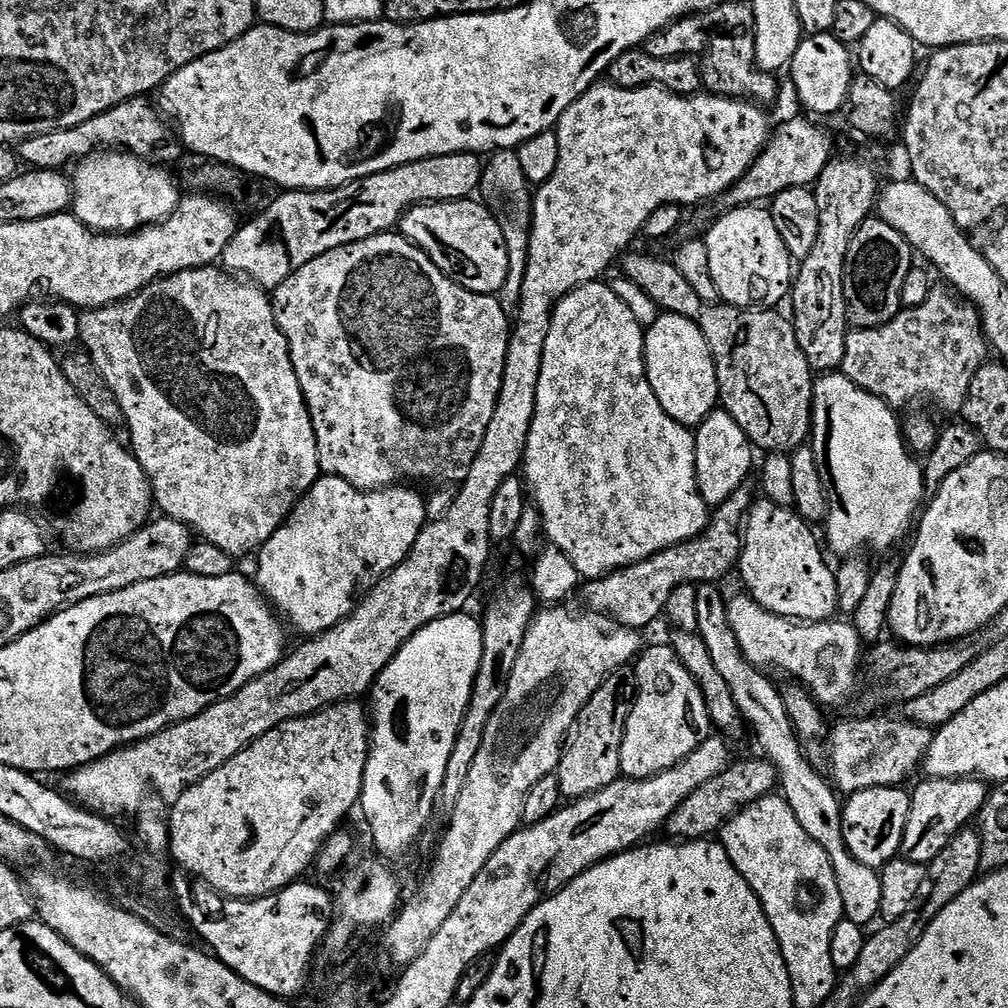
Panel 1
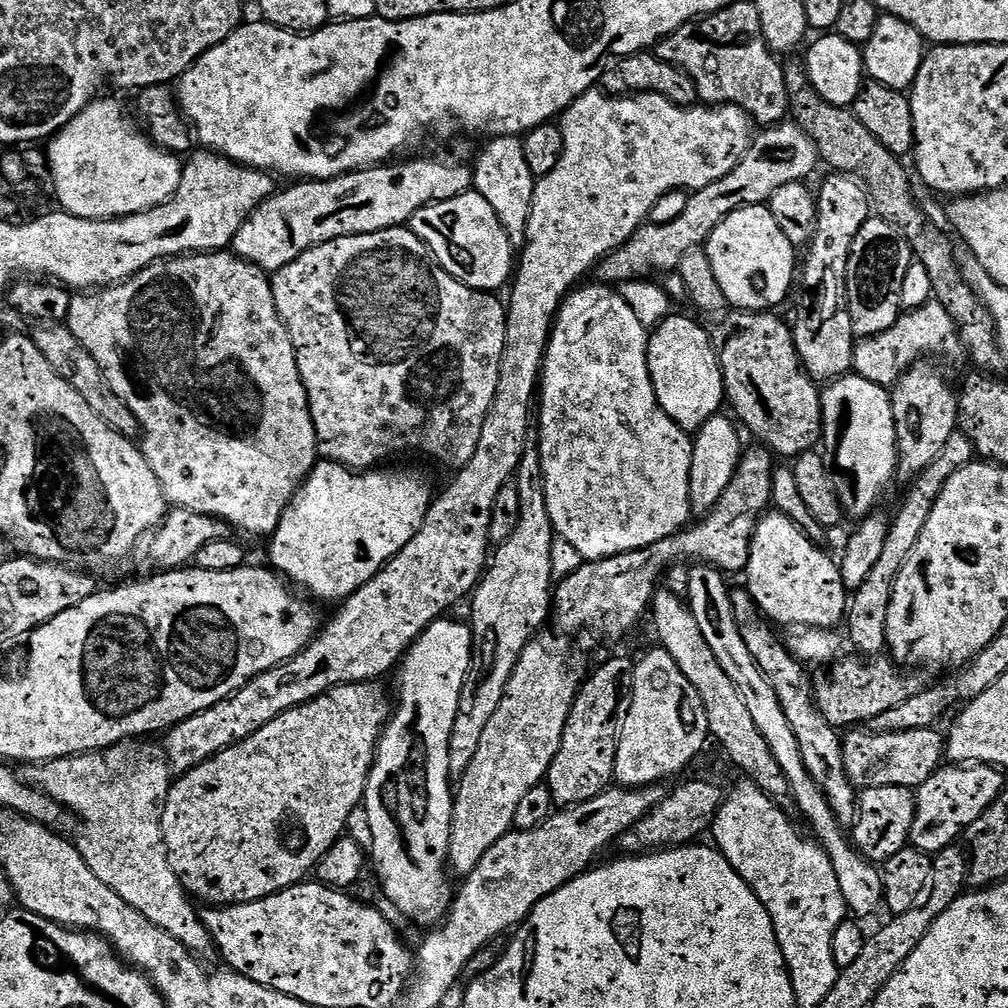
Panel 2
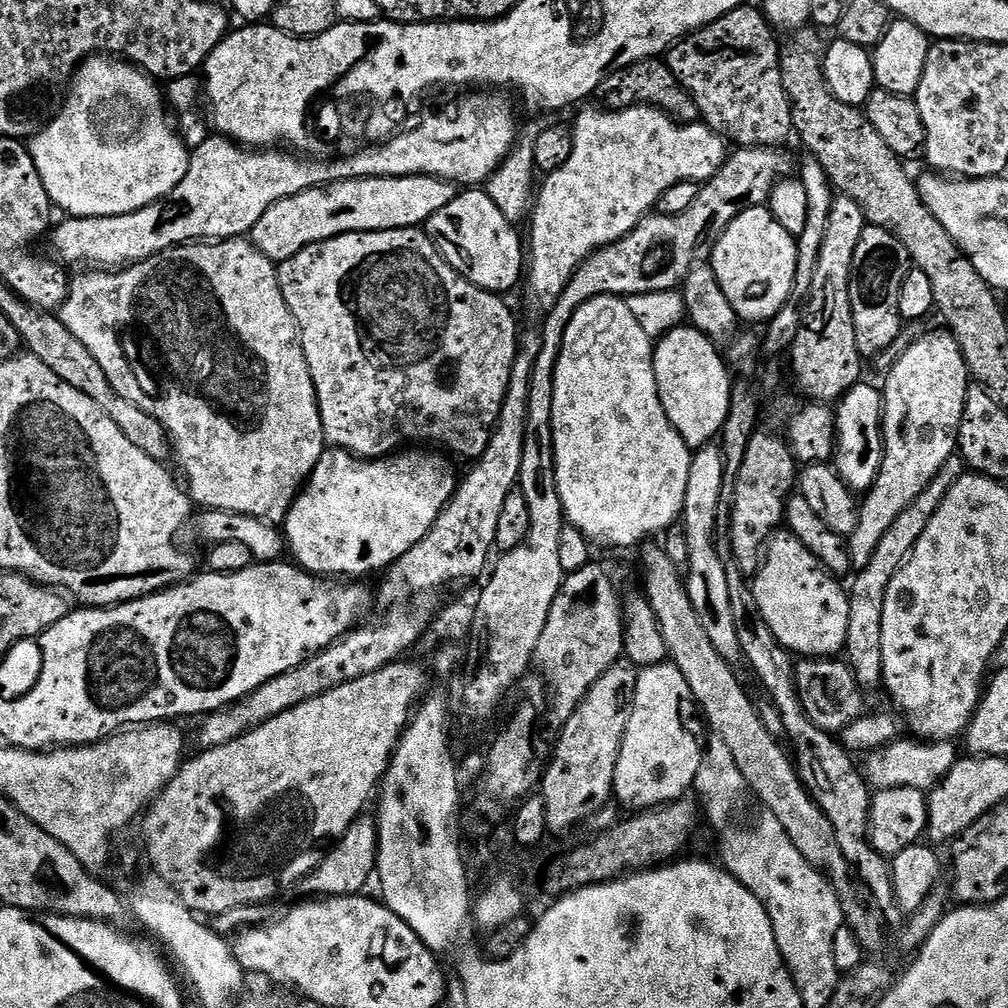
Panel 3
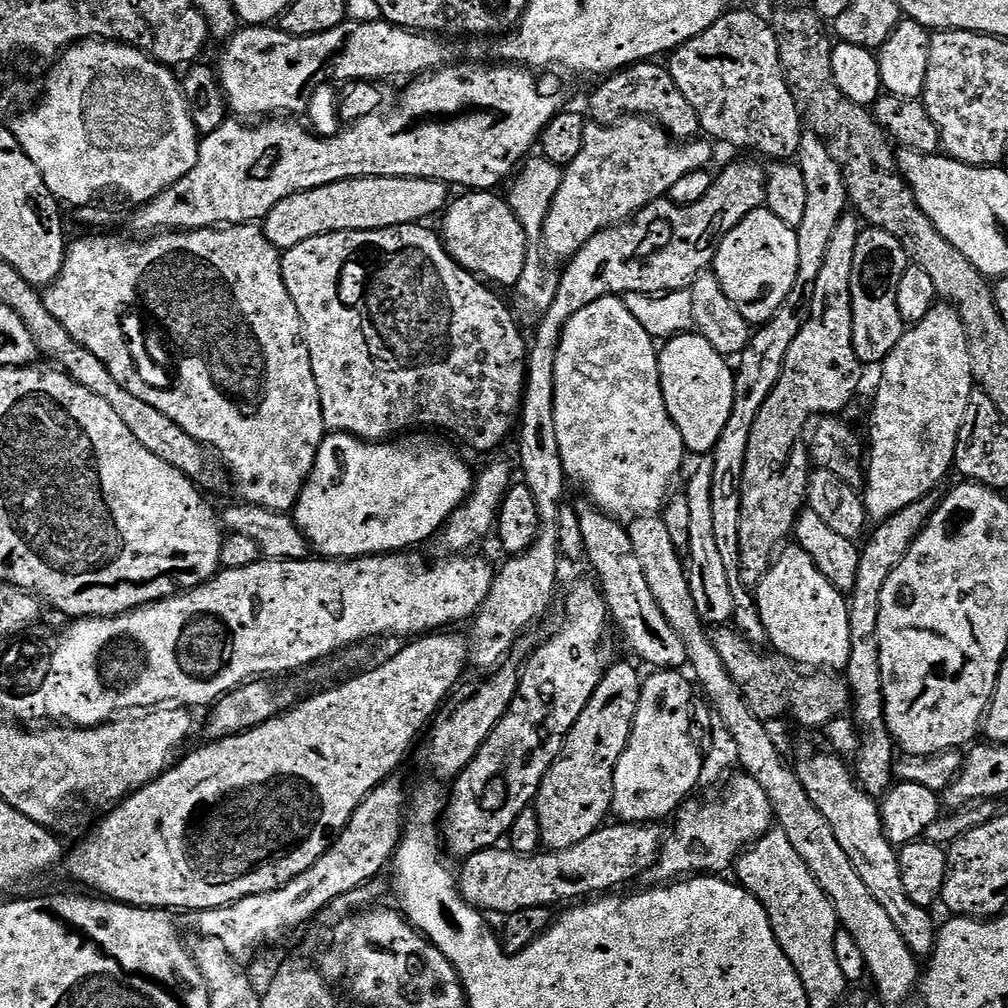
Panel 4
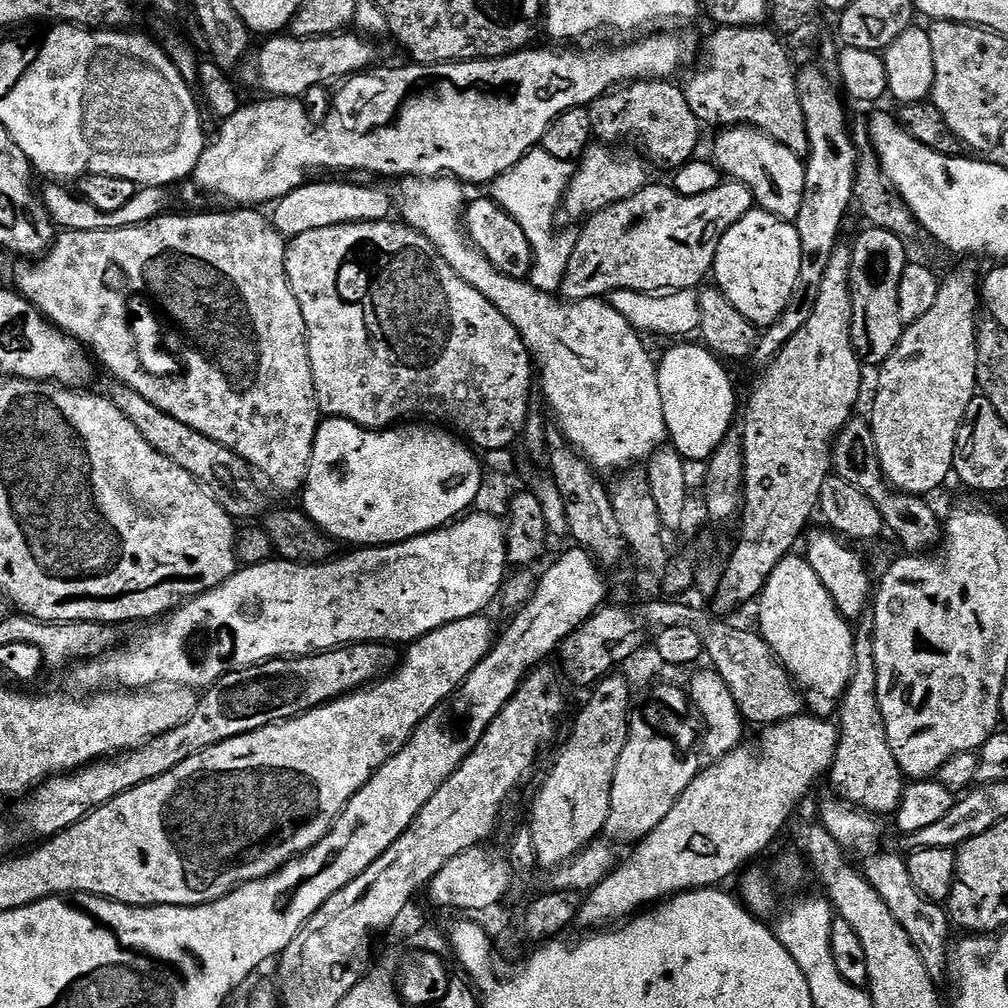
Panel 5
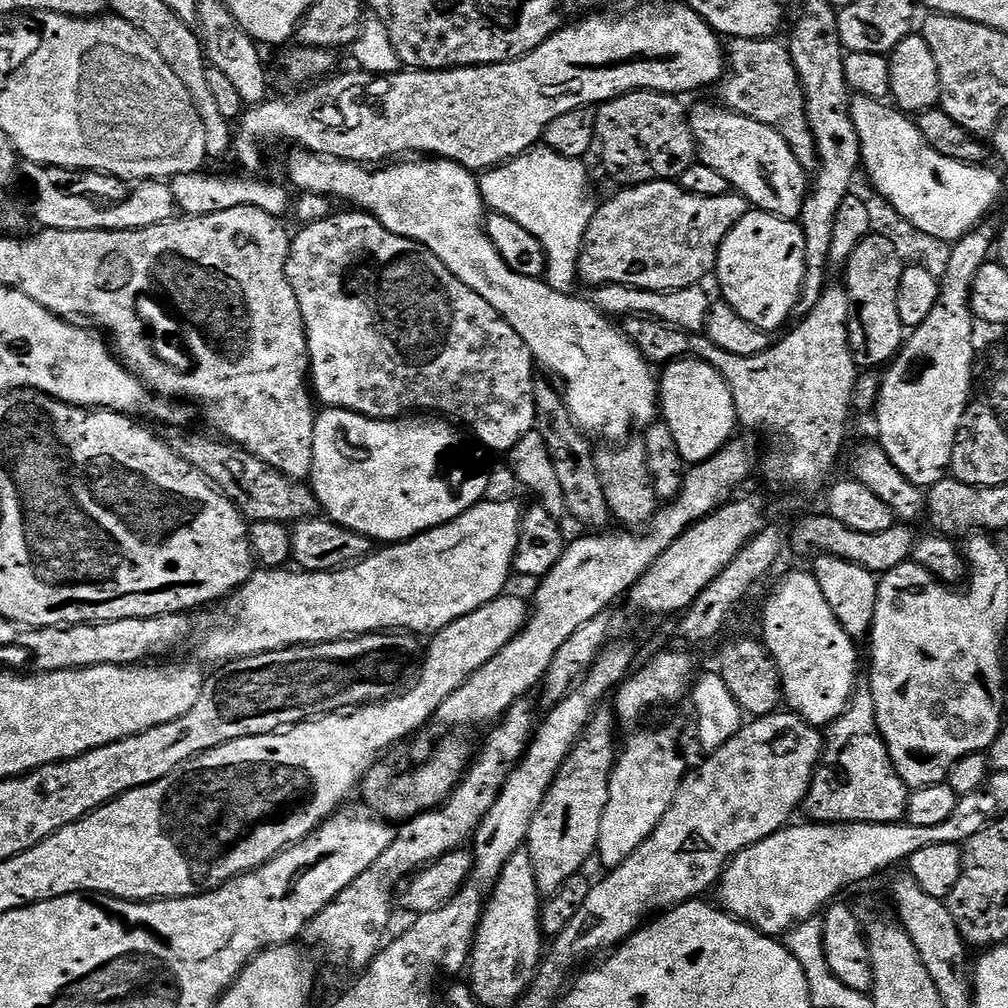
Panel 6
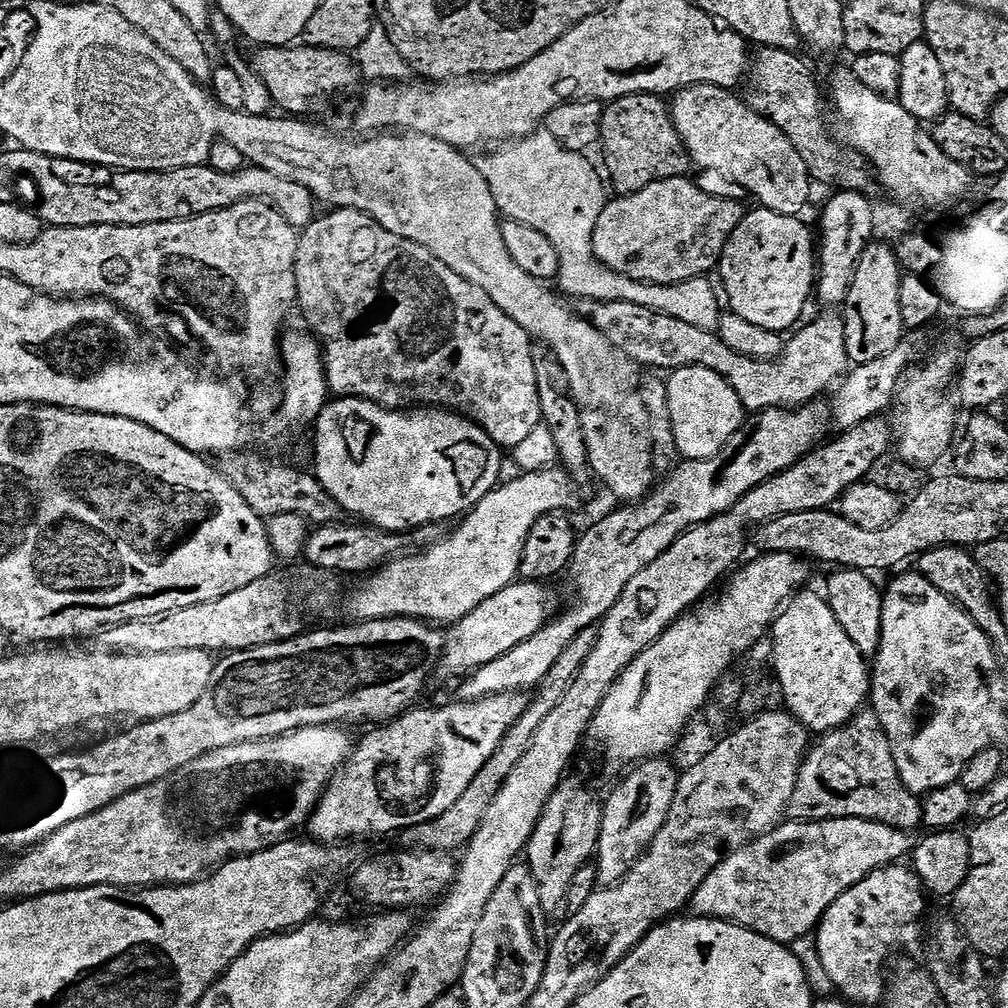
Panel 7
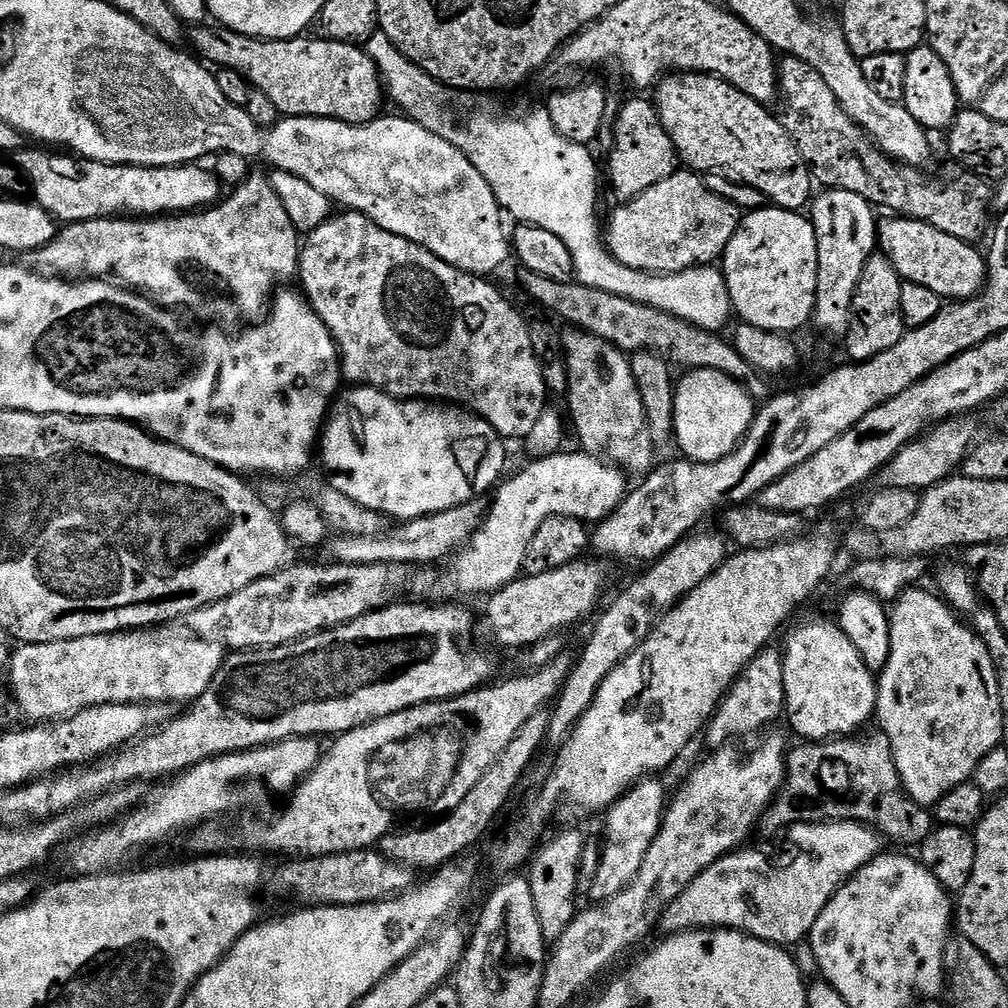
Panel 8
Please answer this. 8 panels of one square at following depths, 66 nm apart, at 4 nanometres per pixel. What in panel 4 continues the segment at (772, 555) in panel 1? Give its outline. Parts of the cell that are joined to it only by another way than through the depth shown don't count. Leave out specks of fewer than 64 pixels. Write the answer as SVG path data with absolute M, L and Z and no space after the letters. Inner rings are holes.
M799 546L791 547L785 547L773 559L767 574L754 588L762 626L766 626L768 644L776 647L773 649L779 655L812 670L847 669L850 618L845 593L827 580L806 550Z

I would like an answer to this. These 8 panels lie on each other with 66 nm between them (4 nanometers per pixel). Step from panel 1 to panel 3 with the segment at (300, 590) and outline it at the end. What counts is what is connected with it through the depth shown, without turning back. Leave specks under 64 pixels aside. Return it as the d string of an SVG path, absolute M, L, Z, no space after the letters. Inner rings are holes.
M329 447L320 456L311 476L300 490L291 510L282 521L286 548L291 559L305 572L325 578L368 578L371 572L383 573L402 554L406 554L434 526L438 514L452 500L458 472L432 452L400 450L391 456L361 458L344 448Z

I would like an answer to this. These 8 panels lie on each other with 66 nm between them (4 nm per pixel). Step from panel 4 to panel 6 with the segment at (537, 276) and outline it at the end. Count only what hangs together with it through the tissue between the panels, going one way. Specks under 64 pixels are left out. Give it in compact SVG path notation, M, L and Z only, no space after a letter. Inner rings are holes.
M537 146L524 152L521 156L515 156L499 168L489 168L479 177L480 193L485 205L493 213L510 218L522 226L538 242L542 242L542 248L548 261L544 267L546 282L554 290L571 293L575 284L578 284L578 269L580 266L580 247L584 241L584 235L588 229L588 220L594 218L598 204L592 201L592 188L588 185L588 168L584 160L574 158L562 158L562 154L552 152L546 147Z

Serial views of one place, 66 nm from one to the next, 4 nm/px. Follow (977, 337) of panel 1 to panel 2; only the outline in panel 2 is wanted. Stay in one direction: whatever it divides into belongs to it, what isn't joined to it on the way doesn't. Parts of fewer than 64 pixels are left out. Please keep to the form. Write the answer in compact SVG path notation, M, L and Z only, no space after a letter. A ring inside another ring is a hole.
M931 299L920 308L905 311L886 330L878 336L863 337L854 350L852 363L855 375L866 378L878 386L891 389L907 372L921 363L923 356L952 356L961 347L960 333L946 306Z

